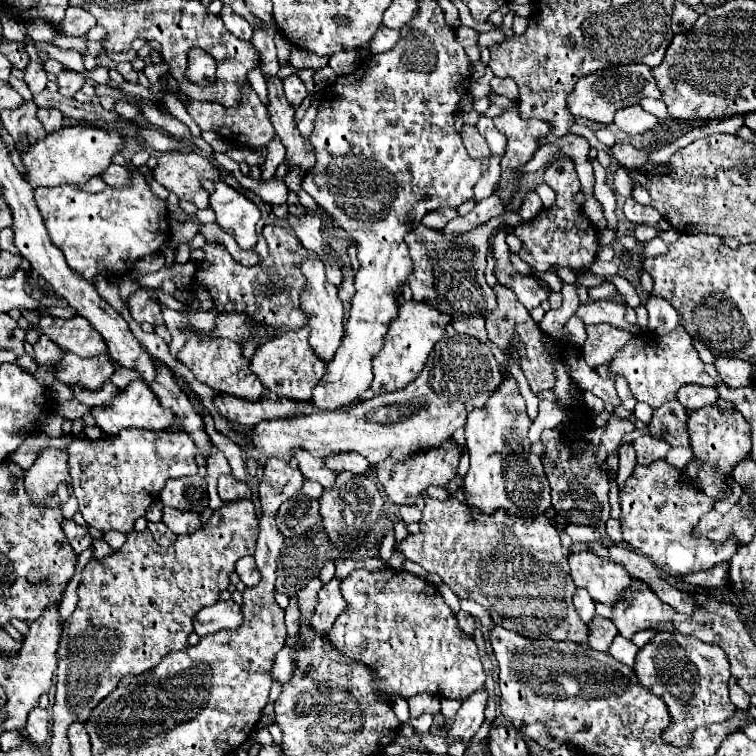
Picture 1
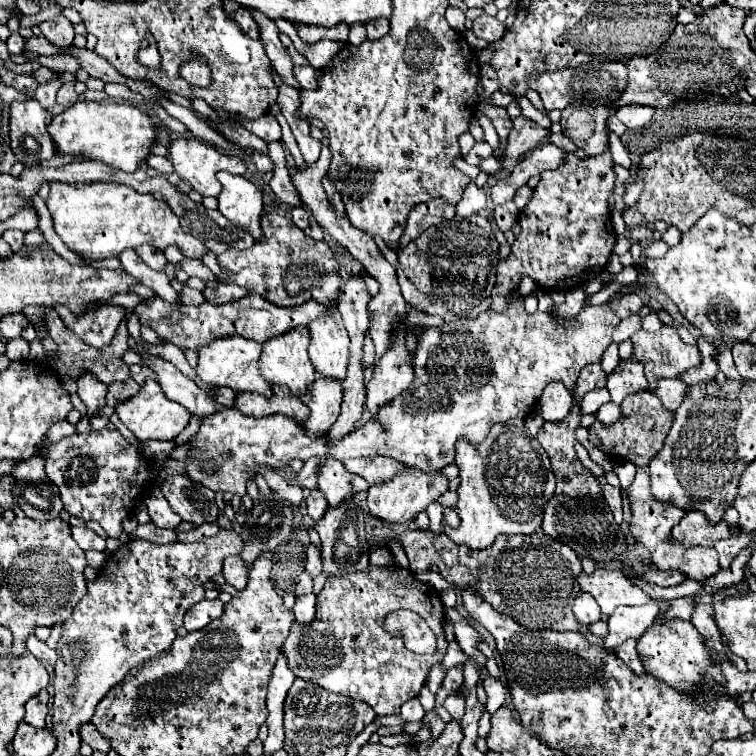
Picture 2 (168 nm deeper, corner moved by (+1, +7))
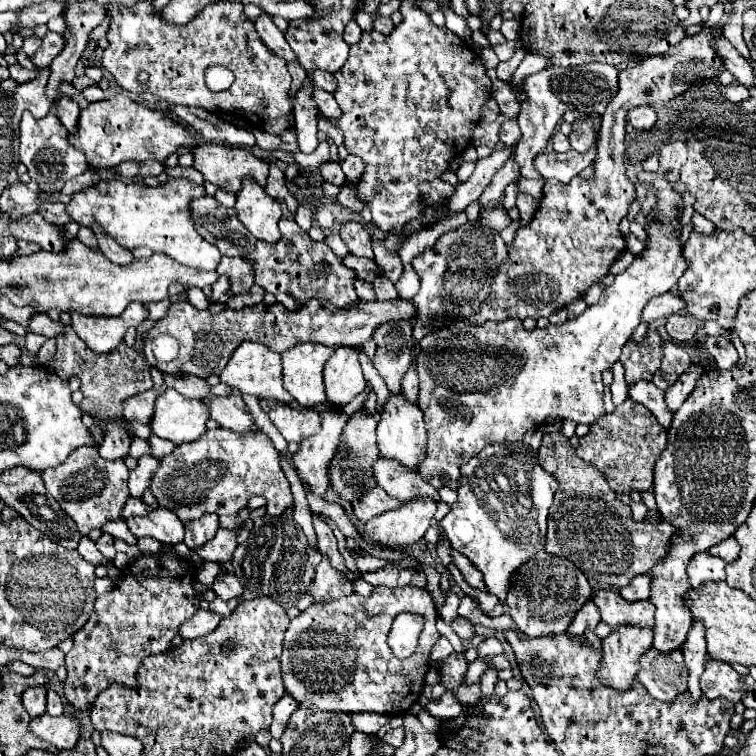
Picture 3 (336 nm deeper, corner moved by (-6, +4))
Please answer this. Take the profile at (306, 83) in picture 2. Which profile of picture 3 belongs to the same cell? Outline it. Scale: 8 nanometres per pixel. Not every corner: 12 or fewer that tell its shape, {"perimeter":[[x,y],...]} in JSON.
{"perimeter":[[313,72],[315,86],[335,92],[337,84],[329,72]]}

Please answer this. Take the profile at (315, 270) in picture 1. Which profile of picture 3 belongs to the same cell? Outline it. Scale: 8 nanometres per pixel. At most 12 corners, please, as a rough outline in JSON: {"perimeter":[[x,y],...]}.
{"perimeter":[[337,346],[325,370],[327,402],[349,404],[365,390],[357,352]]}

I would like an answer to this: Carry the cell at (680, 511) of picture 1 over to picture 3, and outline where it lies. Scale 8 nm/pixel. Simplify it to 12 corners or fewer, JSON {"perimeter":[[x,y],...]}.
{"perimeter":[[709,552],[689,560],[691,586],[723,580],[725,562]]}

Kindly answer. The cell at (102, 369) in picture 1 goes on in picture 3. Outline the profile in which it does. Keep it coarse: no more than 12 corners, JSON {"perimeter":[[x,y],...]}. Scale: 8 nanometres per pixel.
{"perimeter":[[99,422],[107,428],[99,444],[105,460],[125,458],[131,440],[117,422]]}

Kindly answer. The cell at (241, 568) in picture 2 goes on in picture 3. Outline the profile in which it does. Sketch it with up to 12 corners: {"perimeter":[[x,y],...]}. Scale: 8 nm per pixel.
{"perimeter":[[219,574],[211,590],[221,600],[243,594],[235,574]]}

